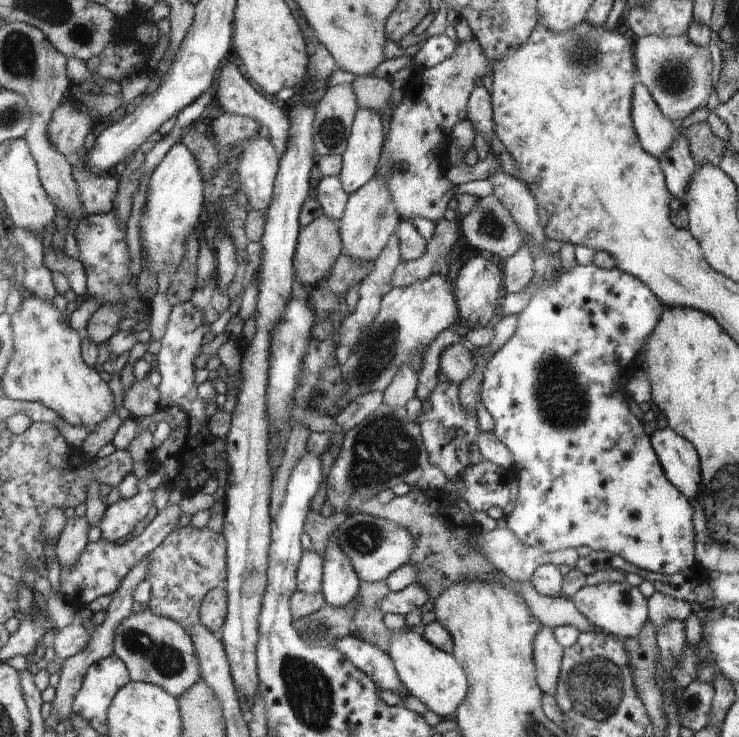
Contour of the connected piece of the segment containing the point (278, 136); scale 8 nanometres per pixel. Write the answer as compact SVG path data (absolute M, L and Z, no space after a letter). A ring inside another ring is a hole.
M232 57L227 59L222 67L218 71L218 78L216 82L218 102L220 108L224 113L230 113L234 116L248 116L252 120L256 120L258 124L261 124L270 142L274 145L274 148L278 151L278 154L282 156L288 148L288 130L290 130L289 118L284 116L280 107L268 100L262 92L257 92L250 81L242 75L242 69L236 60Z

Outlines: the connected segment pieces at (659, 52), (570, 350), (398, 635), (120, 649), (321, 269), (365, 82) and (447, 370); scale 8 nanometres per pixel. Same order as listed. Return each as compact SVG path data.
M687 33L675 36L649 35L637 42L637 71L642 84L657 101L658 108L670 119L680 122L686 116L705 107L712 92L706 45L690 40Z
M577 262L570 270L560 269L559 276L548 286L536 286L531 294L528 306L518 313L516 332L495 351L488 359L483 372L481 400L490 416L494 419L496 438L510 450L514 458L514 473L518 481L518 497L514 510L506 519L507 529L532 548L553 553L578 546L588 546L590 550L606 551L621 556L638 568L658 572L662 575L678 575L682 570L688 570L694 564L694 526L693 506L688 497L669 481L665 475L661 461L658 460L653 447L654 436L646 432L646 420L634 412L634 392L630 392L630 379L626 368L638 352L642 351L646 340L653 334L654 328L661 319L665 305L654 296L653 289L645 285L638 277L622 272L616 267L612 269L598 268L594 263L583 266Z
M404 626L391 631L388 654L400 677L400 682L406 686L408 697L424 703L427 710L438 714L442 719L454 718L457 708L468 696L469 680L465 669L453 653L436 648L420 632Z
M150 607L134 612L118 626L116 654L126 661L134 681L157 684L178 698L203 678L197 645L185 625L170 617L158 616Z
M322 213L297 239L296 271L304 286L322 285L341 255L339 225Z
M375 75L356 76L351 84L359 108L381 111L390 103L393 87L390 78Z
M462 342L452 344L440 356L440 368L448 381L461 385L474 372L475 359Z

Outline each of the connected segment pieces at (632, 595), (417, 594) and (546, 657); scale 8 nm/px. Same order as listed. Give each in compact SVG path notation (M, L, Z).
M626 582L600 583L597 585L584 585L571 598L576 602L578 610L585 613L593 626L604 633L623 640L637 637L649 619L648 600L642 596L638 587L633 587Z
M414 583L400 592L389 591L380 602L380 610L383 615L387 612L407 615L426 602L428 602L428 588Z
M543 626L535 640L537 683L544 694L555 696L556 684L561 671L563 647L554 636L554 629Z

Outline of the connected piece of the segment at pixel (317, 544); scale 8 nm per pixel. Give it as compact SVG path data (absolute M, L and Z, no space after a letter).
M310 510L305 522L305 533L310 536L312 549L318 552L320 558L324 559L328 538L331 538L337 531L342 519L343 517L340 513L324 517L320 513Z

